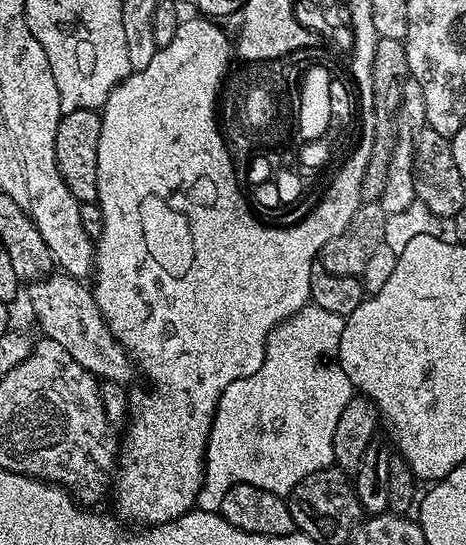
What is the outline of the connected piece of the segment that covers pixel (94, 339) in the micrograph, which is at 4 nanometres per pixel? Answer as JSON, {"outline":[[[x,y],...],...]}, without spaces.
{"outline":[[[54,271],[28,286],[29,305],[48,340],[59,343],[75,363],[98,379],[129,383],[135,374],[132,357],[115,339],[93,298],[93,290],[84,280]]]}

